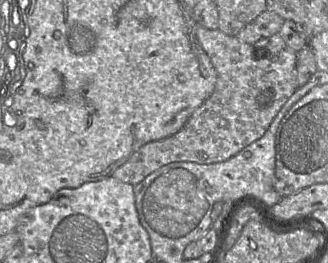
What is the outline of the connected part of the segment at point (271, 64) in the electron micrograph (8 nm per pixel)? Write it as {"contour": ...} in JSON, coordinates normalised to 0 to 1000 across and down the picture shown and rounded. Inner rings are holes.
{"contour":[[[601,99],[595,133],[659,266],[649,354],[540,506],[451,540],[409,578],[348,650],[341,669],[351,681],[412,707],[454,662],[524,616],[649,624],[689,612],[793,529],[902,346],[905,198],[878,179],[841,209],[820,209],[780,194],[771,171],[668,110]]]}

